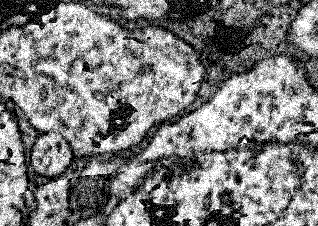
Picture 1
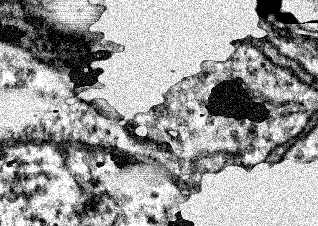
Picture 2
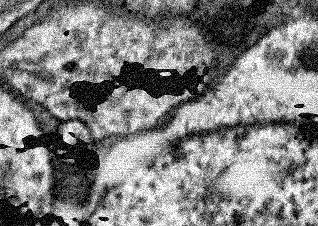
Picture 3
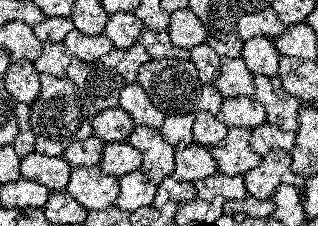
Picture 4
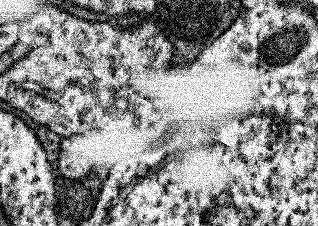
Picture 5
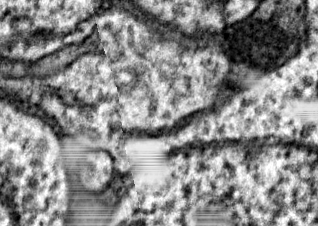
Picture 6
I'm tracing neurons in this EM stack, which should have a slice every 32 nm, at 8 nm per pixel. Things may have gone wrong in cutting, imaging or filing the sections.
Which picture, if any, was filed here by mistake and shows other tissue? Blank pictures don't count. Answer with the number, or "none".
4

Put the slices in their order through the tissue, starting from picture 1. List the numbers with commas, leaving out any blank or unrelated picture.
1, 2, 3, 5, 6

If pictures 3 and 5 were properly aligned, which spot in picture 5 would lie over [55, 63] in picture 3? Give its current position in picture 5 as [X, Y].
[57, 80]

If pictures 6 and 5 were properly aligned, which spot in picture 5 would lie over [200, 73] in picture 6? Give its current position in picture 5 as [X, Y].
[139, 60]

